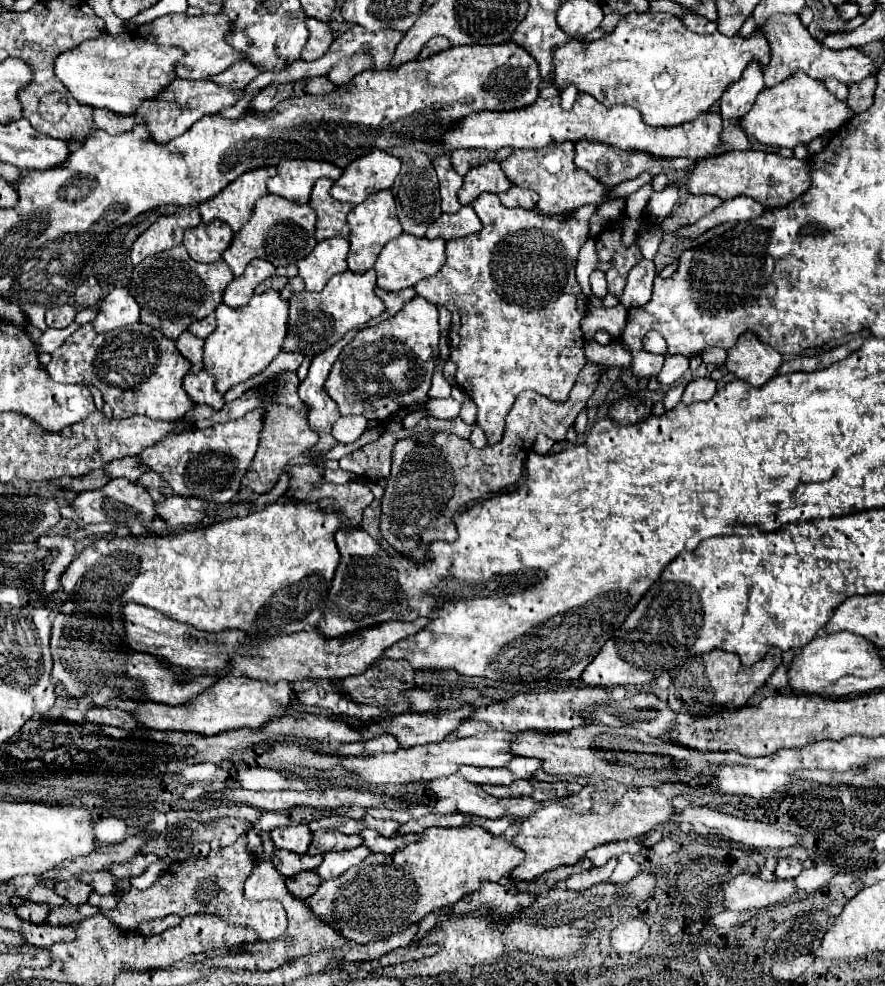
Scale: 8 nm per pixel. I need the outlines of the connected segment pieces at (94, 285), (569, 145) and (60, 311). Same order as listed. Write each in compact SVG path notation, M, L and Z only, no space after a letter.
M94 276L88 277L74 294L75 302L79 306L93 306L101 300L101 297L99 282Z
M555 142L541 150L515 150L509 158L501 162L501 170L505 176L523 188L531 188L539 194L537 210L549 216L563 214L565 210L579 208L583 204L595 202L601 204L601 198L607 196L609 188L599 184L587 172L575 168L575 144L573 142Z
M59 306L53 310L47 310L47 326L49 328L67 328L75 320L75 306Z

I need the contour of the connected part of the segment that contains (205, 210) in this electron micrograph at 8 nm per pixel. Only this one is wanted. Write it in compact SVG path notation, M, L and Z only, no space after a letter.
M265 166L261 170L251 170L249 174L241 174L237 178L237 182L231 182L229 186L225 186L225 190L221 190L221 194L209 198L209 202L203 202L199 204L199 212L201 212L201 218L205 222L211 222L211 220L223 220L225 224L229 224L235 232L241 230L245 226L245 222L249 220L251 216L251 210L253 210L253 204L267 192L267 186L265 186L265 180L269 176L275 174L275 166Z

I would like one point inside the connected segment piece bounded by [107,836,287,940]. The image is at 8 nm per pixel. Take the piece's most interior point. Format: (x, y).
(212, 885)

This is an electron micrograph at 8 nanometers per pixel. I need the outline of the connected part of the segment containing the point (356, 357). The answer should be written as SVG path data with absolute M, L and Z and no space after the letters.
M415 296L407 302L395 316L379 322L377 326L369 326L357 332L357 338L337 356L335 370L329 372L325 382L327 394L335 398L341 414L361 414L369 422L387 420L387 402L395 402L397 408L405 408L417 402L427 400L427 392L431 388L431 376L435 368L435 358L439 354L439 322L437 322L437 306L427 302L421 296Z

